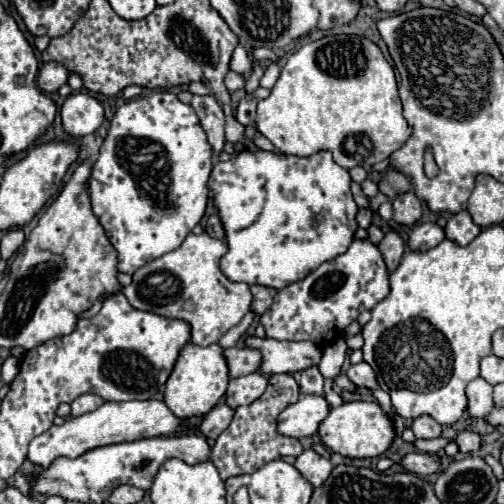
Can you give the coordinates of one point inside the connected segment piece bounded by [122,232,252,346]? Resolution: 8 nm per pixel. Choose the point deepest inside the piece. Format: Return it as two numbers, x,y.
187,283

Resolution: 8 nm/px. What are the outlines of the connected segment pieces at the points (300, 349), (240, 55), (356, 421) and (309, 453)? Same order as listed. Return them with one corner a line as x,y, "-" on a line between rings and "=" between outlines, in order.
246,336
244,346
258,348
262,354
260,370
264,374
280,374
280,372
300,372
310,364
320,362
320,348
310,342
278,342
274,338
258,338
=
238,46
238,48
234,50
230,68
232,68
234,72
242,74
242,76
248,76
248,74
252,72
252,64
250,64
250,60
248,60
248,56
246,56
246,50
244,50
242,46
=
344,402
342,406
332,408
328,418
320,424
318,434
332,452
338,452
348,458
382,456
396,440
396,428
392,418
376,402
=
304,450
294,466
300,470
300,474
312,484
312,486
322,486
326,482
326,478
332,472
332,462
328,458
322,458
320,454
316,454
314,450

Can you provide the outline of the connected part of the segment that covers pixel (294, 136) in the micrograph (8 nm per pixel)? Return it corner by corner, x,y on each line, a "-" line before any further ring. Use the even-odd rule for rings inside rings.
348,34
324,36
302,46
288,58
270,96
258,102
256,128
282,154
304,158
318,154
320,150
328,150
332,152
334,162
346,170
354,166
374,166
402,148
404,142
410,138
410,126
402,116
394,68
386,62
382,50
374,42
362,36

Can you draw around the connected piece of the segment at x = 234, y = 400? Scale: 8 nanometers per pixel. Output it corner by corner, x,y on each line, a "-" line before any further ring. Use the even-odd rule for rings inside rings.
252,372
250,376
240,376
230,380
226,390
226,404
232,408
252,404
258,400
266,390
268,378
262,372

